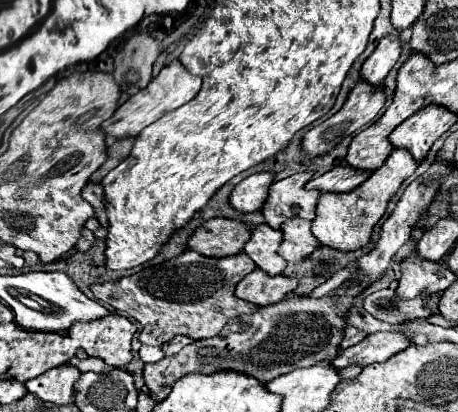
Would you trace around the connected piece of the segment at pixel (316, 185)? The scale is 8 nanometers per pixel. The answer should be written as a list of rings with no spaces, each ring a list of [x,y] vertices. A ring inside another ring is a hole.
[[[338,164],[332,170],[324,172],[322,176],[310,180],[306,184],[306,188],[308,190],[314,188],[318,192],[350,192],[358,184],[362,184],[368,176],[370,176],[370,172],[366,172],[366,170],[356,170],[348,164]]]

